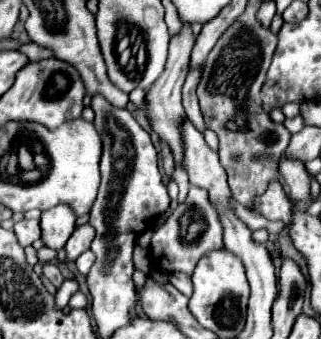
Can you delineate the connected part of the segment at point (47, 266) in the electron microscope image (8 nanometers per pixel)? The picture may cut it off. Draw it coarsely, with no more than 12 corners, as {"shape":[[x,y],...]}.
{"shape":[[43,263],[43,275],[55,287],[63,283],[63,275],[55,263]]}

